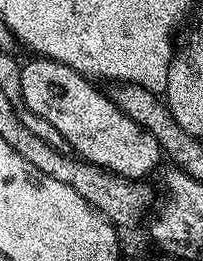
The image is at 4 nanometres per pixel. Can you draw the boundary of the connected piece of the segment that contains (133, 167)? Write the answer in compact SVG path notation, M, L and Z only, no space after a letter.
M31 59L35 60L29 61L28 64L24 63L19 69L17 87L23 95L22 103L29 110L33 110L33 114L45 118L45 122L57 126L57 130L61 130L65 138L67 148L90 164L95 164L98 168L106 168L108 172L116 172L118 176L147 178L147 175L158 166L159 156L161 160L161 149L157 138L153 138L153 134L149 134L137 122L133 122L133 118L125 115L106 91L102 92L101 89L94 88L91 85L94 83L77 70L62 64L60 60Z

